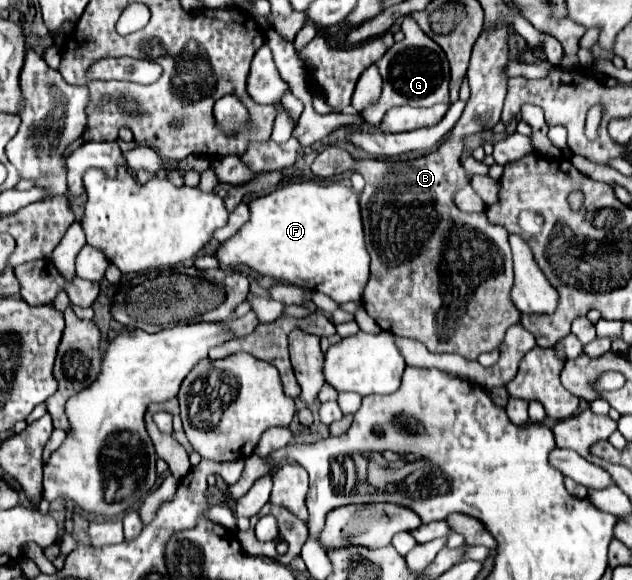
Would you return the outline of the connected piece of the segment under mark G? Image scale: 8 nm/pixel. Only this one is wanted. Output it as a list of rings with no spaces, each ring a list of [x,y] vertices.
[[[411,16],[403,18],[401,30],[405,34],[405,40],[393,44],[389,52],[385,52],[381,60],[377,60],[379,72],[383,76],[383,92],[377,106],[361,114],[369,124],[379,124],[387,110],[395,106],[429,108],[439,102],[449,104],[449,62],[445,52],[419,28],[419,24]]]

